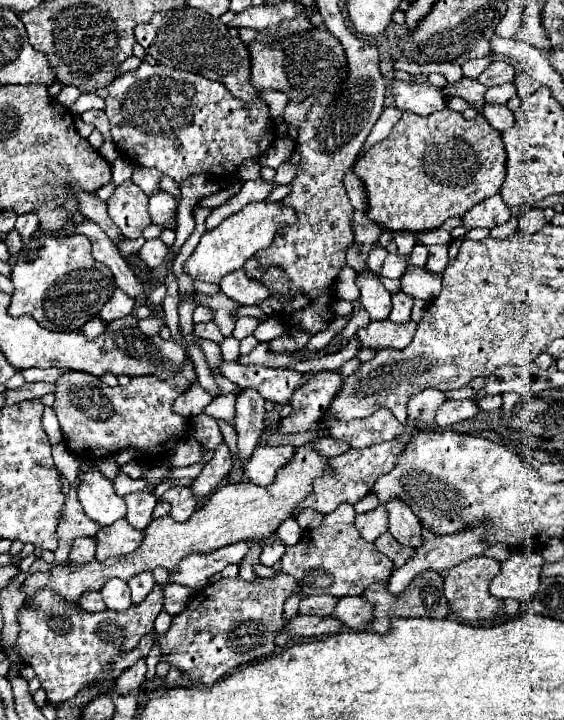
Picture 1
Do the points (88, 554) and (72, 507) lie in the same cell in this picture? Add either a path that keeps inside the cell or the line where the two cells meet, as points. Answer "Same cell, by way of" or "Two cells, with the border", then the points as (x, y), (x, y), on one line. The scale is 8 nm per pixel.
Two cells, with the border (65, 563), (68, 560), (68, 555), (70, 549), (72, 548), (73, 542), (76, 539), (79, 539), (80, 537), (94, 536)

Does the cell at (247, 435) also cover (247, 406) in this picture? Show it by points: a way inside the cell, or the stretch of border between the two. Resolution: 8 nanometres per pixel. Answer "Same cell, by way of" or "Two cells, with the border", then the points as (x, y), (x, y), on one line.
Same cell, by way of (243, 434)

